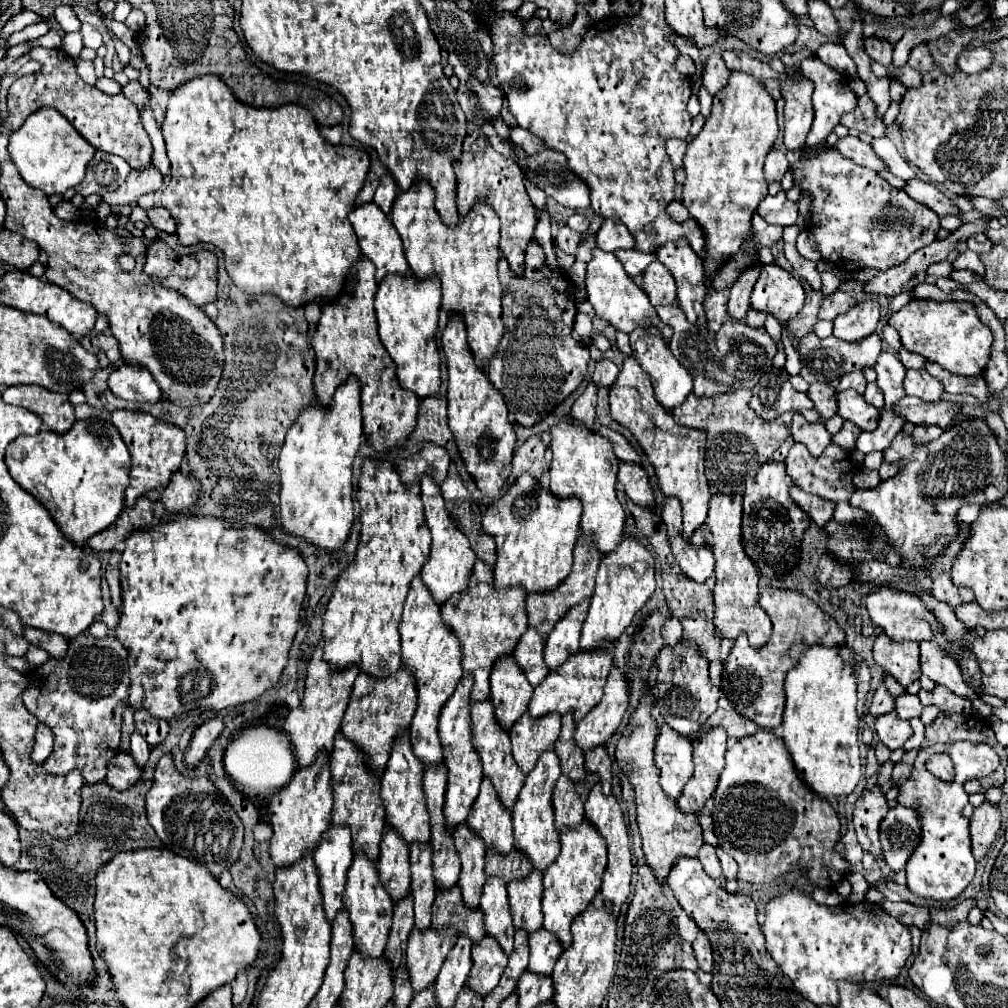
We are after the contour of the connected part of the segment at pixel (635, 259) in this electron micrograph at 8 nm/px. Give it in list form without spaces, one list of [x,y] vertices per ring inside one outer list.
[[[618,250],[616,258],[622,262],[624,270],[628,272],[628,276],[636,278],[638,274],[644,272],[644,268],[656,260],[656,254],[644,254],[644,252],[636,252],[636,250]]]

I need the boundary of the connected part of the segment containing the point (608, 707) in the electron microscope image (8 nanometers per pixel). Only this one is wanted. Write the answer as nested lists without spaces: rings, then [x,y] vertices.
[[[612,668],[608,682],[604,686],[604,698],[588,712],[584,720],[578,722],[574,740],[582,750],[590,750],[594,746],[606,744],[608,736],[612,736],[620,720],[630,704],[630,682],[624,678],[620,668]]]

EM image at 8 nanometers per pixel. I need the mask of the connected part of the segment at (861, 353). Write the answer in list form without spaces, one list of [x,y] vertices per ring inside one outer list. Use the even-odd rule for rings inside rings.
[[[876,332],[872,336],[866,336],[864,340],[858,340],[856,344],[848,344],[846,340],[836,340],[836,336],[822,340],[816,334],[808,334],[800,340],[800,360],[802,360],[800,376],[806,382],[814,382],[814,380],[832,382],[834,378],[840,378],[852,370],[862,370],[864,366],[874,366],[880,350],[882,350],[882,338]]]

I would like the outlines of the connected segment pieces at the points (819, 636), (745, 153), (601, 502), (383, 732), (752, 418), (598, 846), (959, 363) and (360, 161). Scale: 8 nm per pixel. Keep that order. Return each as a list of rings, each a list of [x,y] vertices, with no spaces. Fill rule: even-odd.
[[[764,588],[759,593],[759,604],[768,612],[774,624],[772,636],[760,650],[752,646],[748,646],[744,654],[732,654],[730,650],[730,656],[722,668],[722,690],[738,712],[748,716],[760,728],[774,730],[782,724],[786,672],[798,662],[804,646],[840,646],[844,644],[846,636],[844,630],[832,618],[828,618],[818,604],[812,604],[812,600],[798,590]]]
[[[732,72],[728,86],[724,86],[712,104],[712,112],[706,118],[702,132],[688,144],[688,152],[684,158],[686,182],[684,182],[684,198],[682,204],[688,208],[690,216],[698,220],[706,234],[706,276],[710,278],[716,268],[740,250],[740,244],[752,234],[752,214],[756,212],[760,200],[768,196],[768,182],[764,178],[764,158],[774,148],[778,138],[776,124],[776,104],[774,98],[766,92],[764,84],[752,80],[746,72]]]
[[[564,416],[550,430],[550,448],[554,454],[550,466],[550,490],[560,498],[580,498],[584,506],[580,522],[582,534],[592,538],[602,554],[616,550],[624,530],[624,508],[620,506],[614,488],[618,458],[612,442],[592,428],[580,428],[580,424],[572,424],[572,418]]]
[[[404,666],[398,668],[396,674],[388,674],[386,678],[364,676],[364,672],[360,672],[354,682],[350,704],[342,720],[342,732],[348,740],[356,742],[368,754],[368,764],[372,766],[372,770],[376,770],[376,776],[380,776],[386,766],[394,738],[408,730],[414,712],[416,680],[412,680],[412,672],[408,672]]]
[[[726,392],[724,396],[712,396],[712,398],[698,398],[696,394],[690,394],[684,404],[672,410],[674,418],[682,426],[690,428],[702,428],[708,432],[706,442],[706,478],[712,484],[712,490],[718,492],[734,492],[736,488],[742,488],[744,480],[748,476],[754,476],[758,468],[770,460],[776,448],[790,436],[790,418],[792,412],[776,418],[776,420],[760,420],[756,412],[748,406],[752,398],[752,392]]]
[[[584,818],[584,824],[580,824],[580,828],[564,828],[564,832],[560,832],[560,844],[562,844],[562,850],[560,850],[560,854],[558,854],[558,860],[554,860],[550,866],[548,866],[548,870],[544,872],[544,894],[542,894],[542,912],[544,912],[544,928],[546,930],[550,930],[550,932],[554,932],[556,936],[558,936],[558,940],[562,942],[562,946],[564,948],[568,948],[570,946],[570,942],[572,942],[572,936],[570,936],[570,924],[572,924],[572,918],[576,916],[576,914],[580,914],[580,912],[584,912],[584,908],[588,906],[588,902],[594,898],[594,894],[600,890],[600,884],[602,884],[602,874],[604,874],[606,866],[607,866],[607,846],[605,840],[602,840],[602,836],[600,836],[600,832],[596,832],[596,828],[592,828],[592,824],[586,824],[586,818]]]
[[[914,298],[902,310],[890,314],[888,324],[898,330],[906,350],[922,354],[926,360],[940,364],[944,370],[952,374],[974,376],[984,372],[988,364],[992,332],[988,326],[980,322],[972,302],[936,302]]]
[[[196,76],[188,84],[176,88],[176,92],[170,94],[168,108],[164,112],[164,122],[160,124],[160,130],[164,134],[170,166],[172,166],[172,178],[168,188],[162,192],[162,206],[170,210],[172,218],[176,220],[176,236],[182,246],[192,246],[198,242],[212,242],[224,252],[226,258],[226,270],[232,278],[232,282],[248,292],[248,294],[260,294],[260,292],[270,292],[278,298],[282,298],[284,304],[288,306],[300,306],[308,304],[314,300],[334,300],[340,290],[344,290],[344,278],[348,276],[350,266],[360,258],[360,248],[358,248],[358,238],[354,234],[352,224],[348,222],[348,212],[354,208],[354,200],[358,190],[364,184],[370,158],[366,150],[354,148],[354,146],[332,146],[328,144],[322,134],[320,126],[312,118],[312,114],[298,104],[284,104],[278,108],[256,108],[250,104],[240,102],[234,92],[218,80],[218,76]]]

